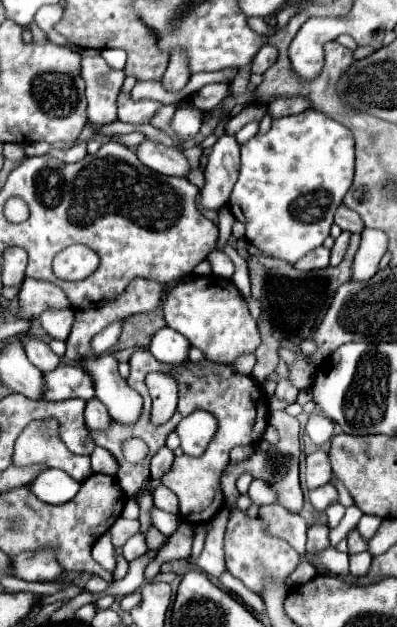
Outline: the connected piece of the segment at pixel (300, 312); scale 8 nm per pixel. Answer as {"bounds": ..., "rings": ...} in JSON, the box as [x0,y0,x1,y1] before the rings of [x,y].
{"bounds":[247,233,361,385],"rings":[[[353,233],[343,261],[337,267],[325,267],[319,271],[307,271],[307,273],[297,271],[293,265],[275,257],[265,257],[265,255],[251,255],[247,259],[249,277],[251,277],[251,293],[253,293],[253,299],[263,309],[257,321],[259,333],[261,333],[261,345],[255,349],[257,363],[251,373],[251,379],[255,383],[261,385],[275,371],[279,363],[279,349],[281,349],[283,339],[291,341],[297,347],[301,345],[301,341],[311,339],[311,333],[313,329],[317,329],[319,321],[325,317],[325,311],[329,309],[329,303],[337,287],[341,287],[341,283],[349,281],[351,277],[351,263],[359,247],[359,239],[361,237]]]}

